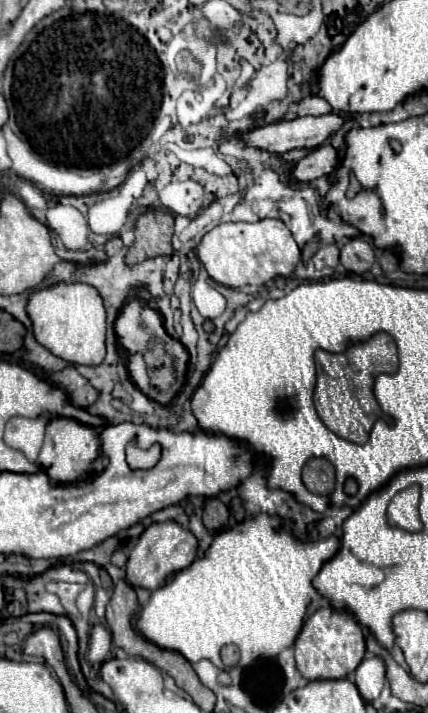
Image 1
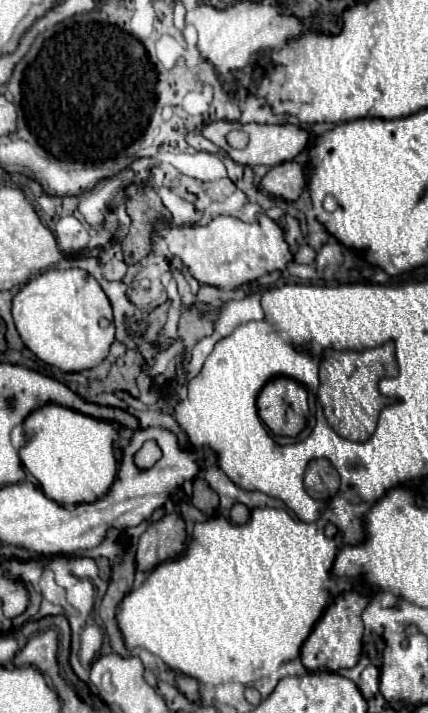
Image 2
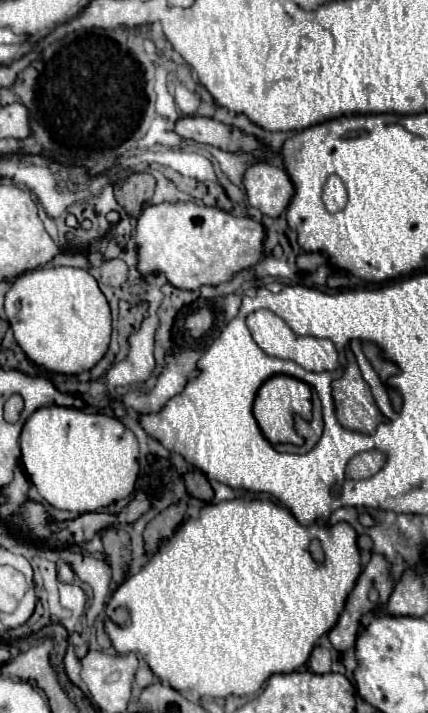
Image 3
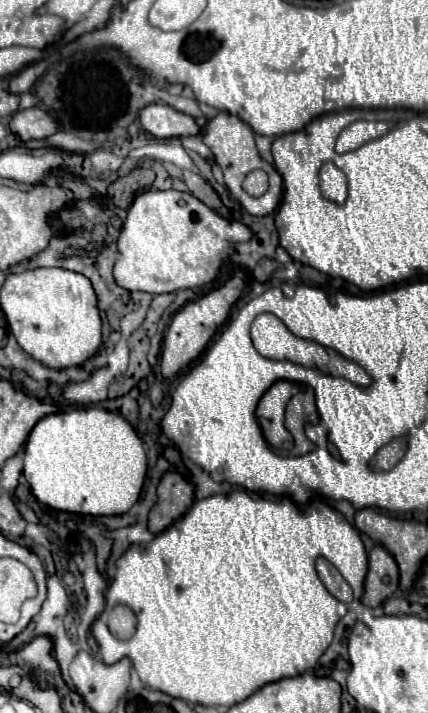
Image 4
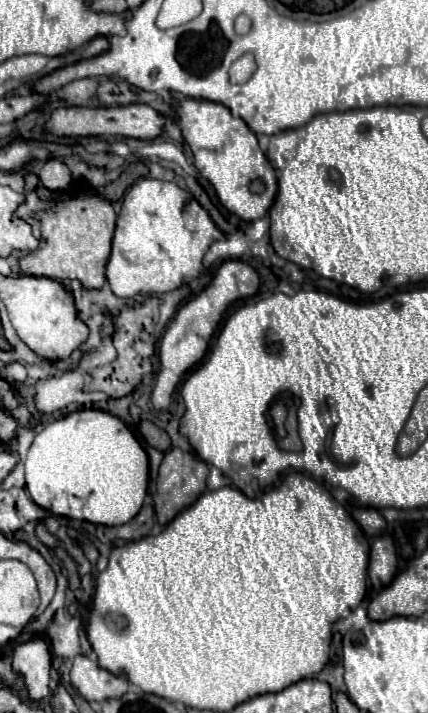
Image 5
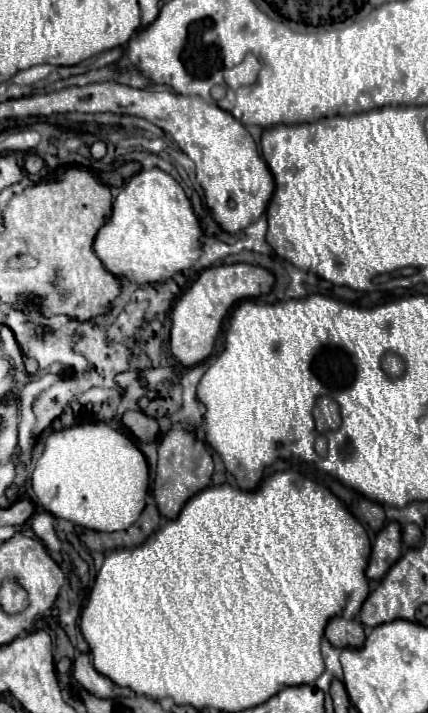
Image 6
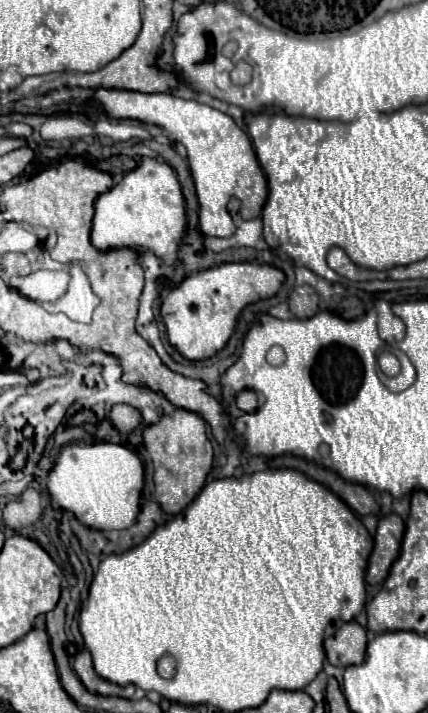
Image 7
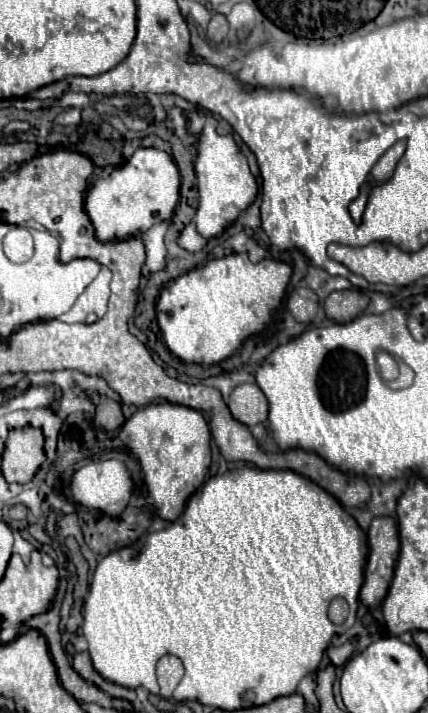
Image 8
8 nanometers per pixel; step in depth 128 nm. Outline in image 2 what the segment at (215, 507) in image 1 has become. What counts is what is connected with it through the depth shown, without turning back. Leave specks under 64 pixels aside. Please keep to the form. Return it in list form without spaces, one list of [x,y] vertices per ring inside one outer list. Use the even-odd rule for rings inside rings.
[[[194,478],[194,494],[192,504],[202,510],[206,516],[214,516],[218,510],[218,494],[208,486],[206,480]]]

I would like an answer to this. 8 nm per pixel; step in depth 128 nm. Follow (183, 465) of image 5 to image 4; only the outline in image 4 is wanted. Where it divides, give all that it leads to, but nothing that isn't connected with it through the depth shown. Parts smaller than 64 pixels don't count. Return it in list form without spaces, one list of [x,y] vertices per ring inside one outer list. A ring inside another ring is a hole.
[[[164,472],[160,486],[158,486],[158,500],[154,508],[150,510],[148,528],[152,534],[158,534],[174,522],[174,518],[180,518],[192,504],[196,496],[196,486],[192,480],[182,476],[180,472]]]

